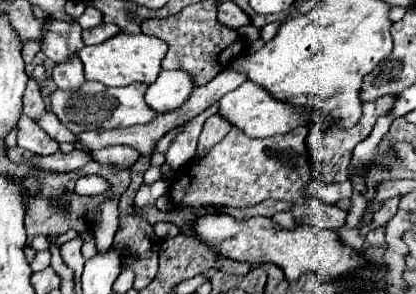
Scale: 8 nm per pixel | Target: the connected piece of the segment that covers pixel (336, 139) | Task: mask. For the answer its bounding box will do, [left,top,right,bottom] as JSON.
[307,95,395,183]

